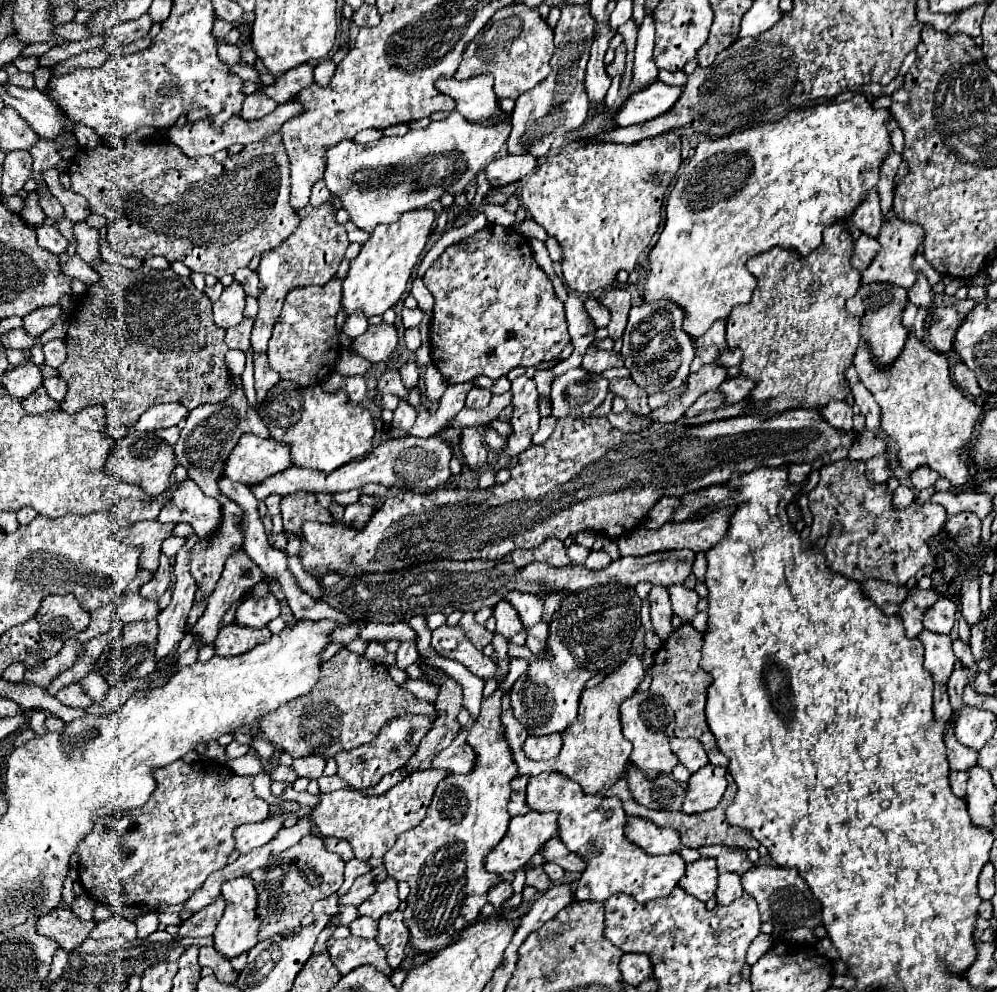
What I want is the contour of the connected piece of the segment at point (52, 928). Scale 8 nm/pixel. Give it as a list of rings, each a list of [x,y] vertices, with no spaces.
[[[55,908],[51,914],[37,920],[37,932],[55,940],[65,952],[79,948],[93,926],[93,920],[79,920],[69,908]]]

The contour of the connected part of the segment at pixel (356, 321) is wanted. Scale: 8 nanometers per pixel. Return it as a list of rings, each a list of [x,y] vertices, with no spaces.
[[[353,312],[351,316],[347,316],[347,320],[343,324],[343,332],[347,332],[351,338],[355,338],[361,332],[365,332],[367,326],[369,326],[367,316],[363,316],[363,312]]]

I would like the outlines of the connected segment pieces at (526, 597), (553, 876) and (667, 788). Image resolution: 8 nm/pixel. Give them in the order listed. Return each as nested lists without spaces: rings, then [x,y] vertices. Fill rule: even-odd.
[[[509,592],[507,602],[515,604],[515,610],[521,616],[521,622],[525,628],[537,624],[543,614],[543,600],[537,600],[533,594],[523,594],[523,592]]]
[[[543,864],[543,870],[547,872],[547,876],[549,876],[549,880],[551,880],[553,884],[561,882],[563,876],[565,876],[565,870],[563,870],[561,866],[557,866],[557,864]]]
[[[631,766],[625,772],[625,780],[637,804],[653,810],[671,810],[671,812],[681,810],[681,804],[685,800],[685,788],[679,782],[675,782],[671,774],[667,776],[661,774],[649,780],[647,772]]]

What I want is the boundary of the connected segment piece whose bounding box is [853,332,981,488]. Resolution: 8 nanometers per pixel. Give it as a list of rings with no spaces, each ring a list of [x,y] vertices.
[[[909,332],[903,352],[891,368],[875,368],[871,352],[867,352],[867,340],[861,340],[853,366],[881,406],[881,426],[899,452],[900,467],[913,471],[918,466],[929,466],[955,488],[967,488],[971,484],[971,468],[961,460],[961,454],[973,440],[981,408],[953,384],[947,358],[929,350],[915,332]]]

